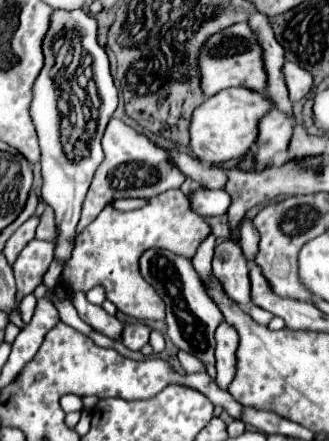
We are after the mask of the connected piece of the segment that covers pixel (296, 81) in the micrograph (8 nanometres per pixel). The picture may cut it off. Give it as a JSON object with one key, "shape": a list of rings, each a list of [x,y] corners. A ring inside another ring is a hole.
{"shape":[[[284,63],[284,79],[290,101],[300,101],[312,91],[312,75],[296,63]]]}

